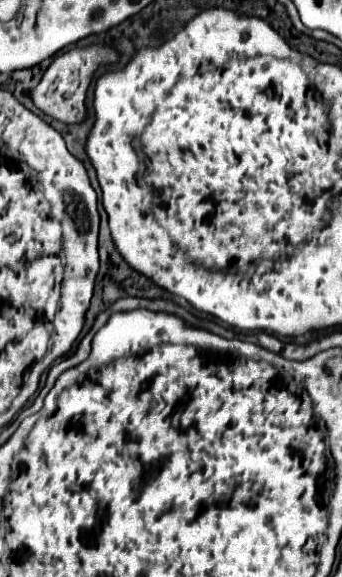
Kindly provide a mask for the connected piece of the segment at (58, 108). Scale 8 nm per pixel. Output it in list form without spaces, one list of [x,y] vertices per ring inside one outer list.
[[[85,47],[85,49],[71,49],[65,55],[57,57],[49,69],[43,73],[41,83],[31,91],[35,107],[45,111],[47,115],[63,121],[63,123],[79,123],[85,117],[85,91],[91,83],[91,75],[101,63],[117,61],[117,53],[107,47]]]

